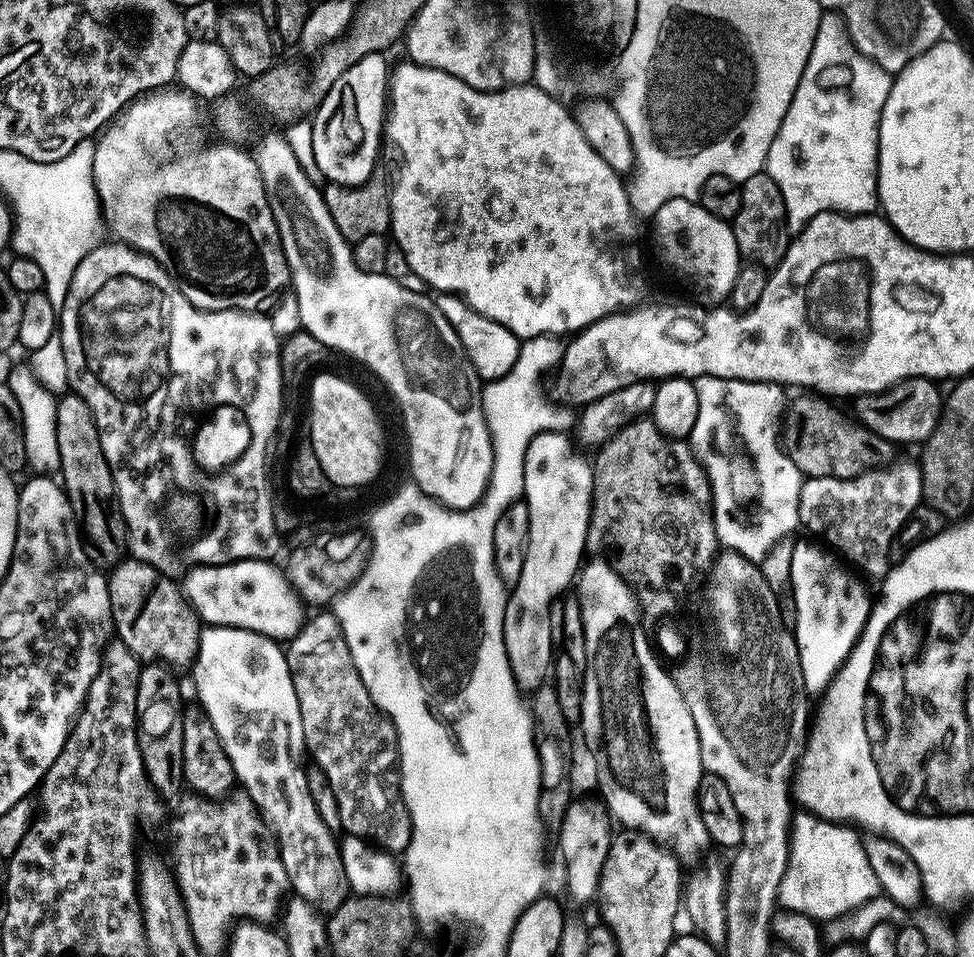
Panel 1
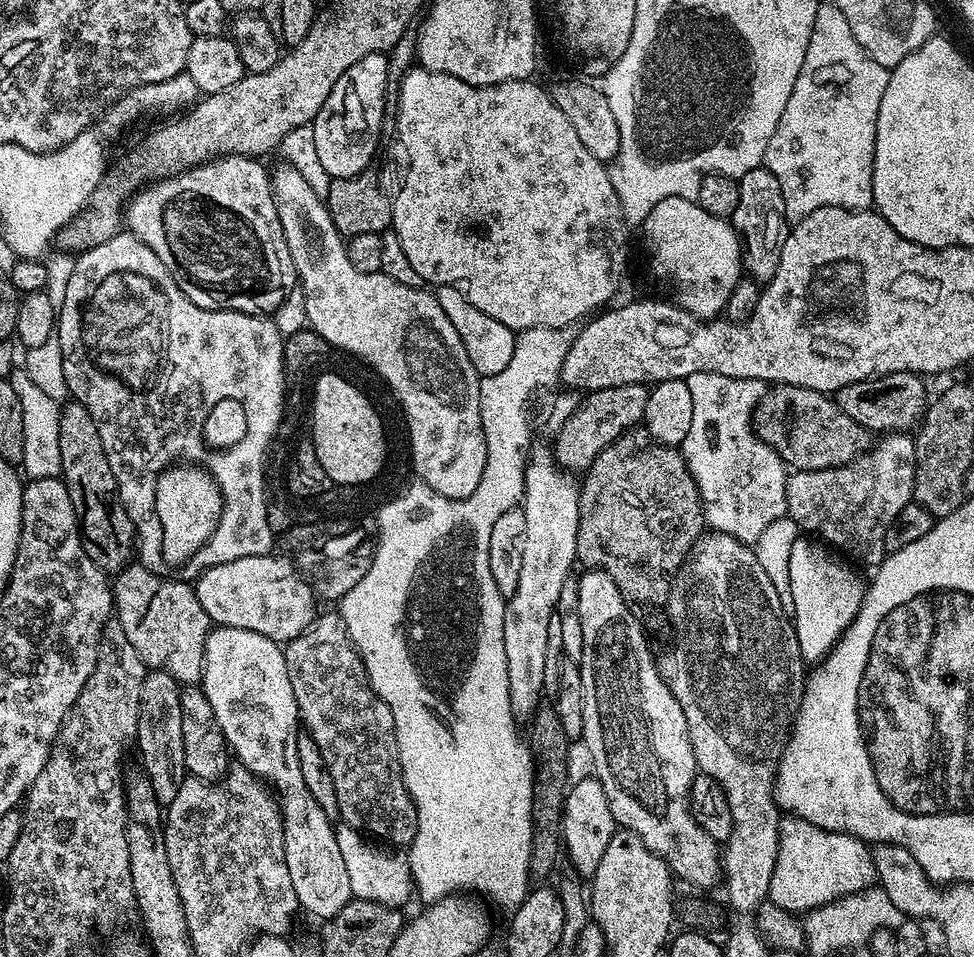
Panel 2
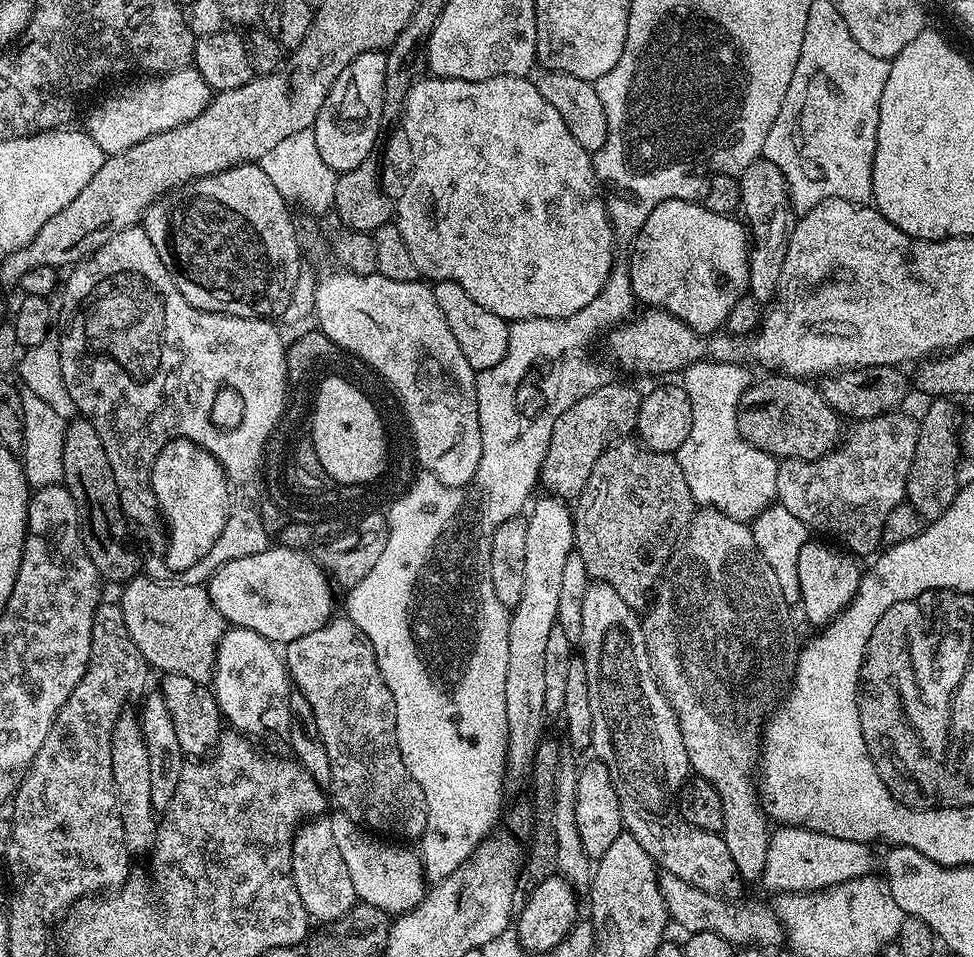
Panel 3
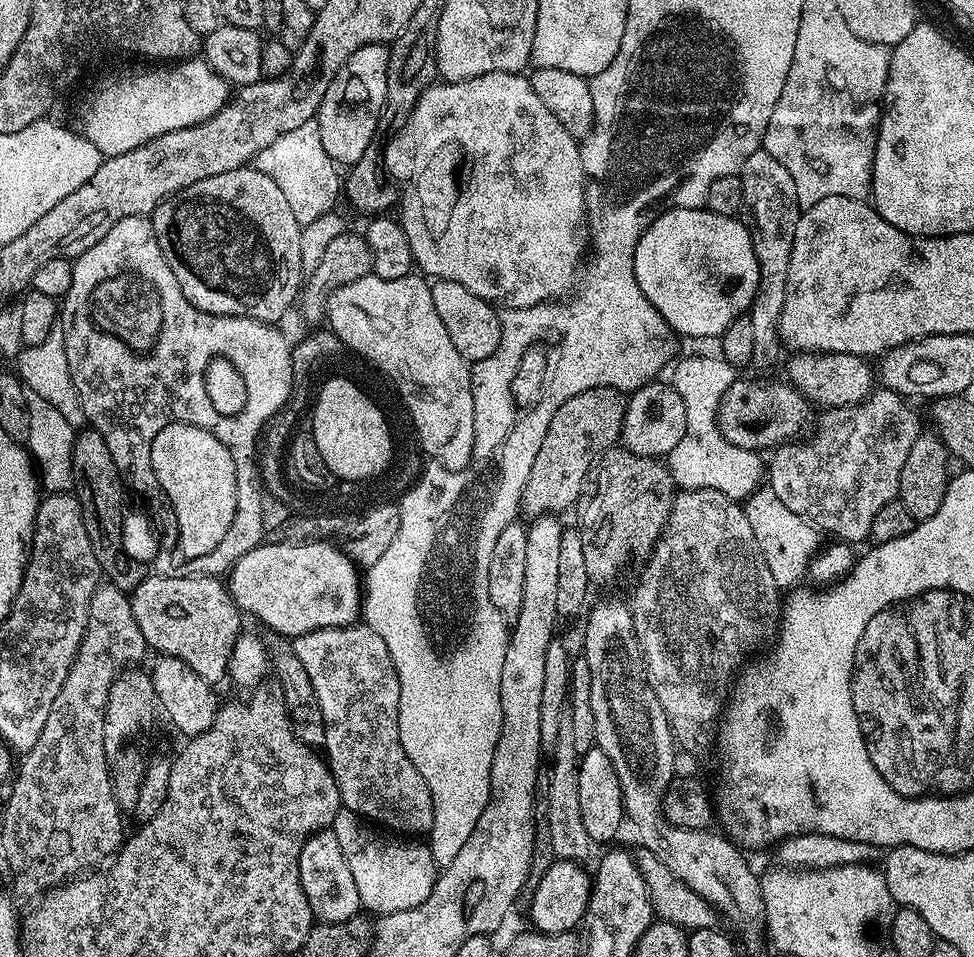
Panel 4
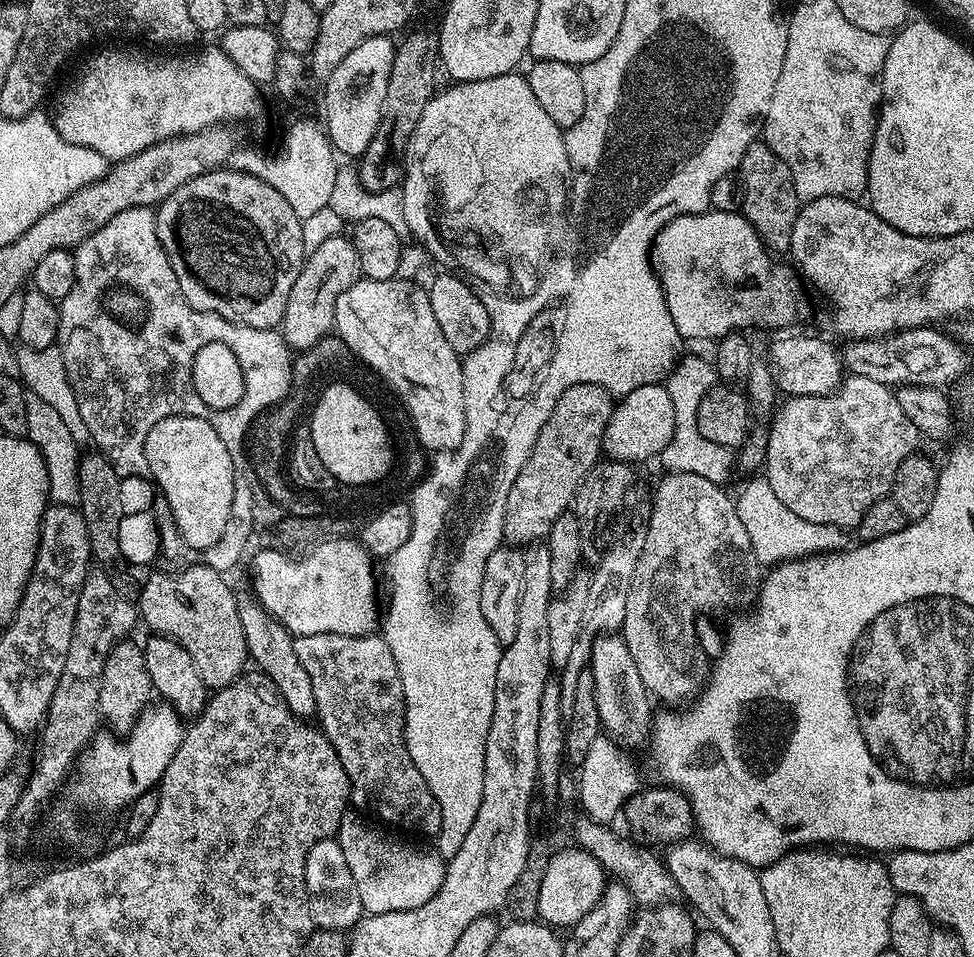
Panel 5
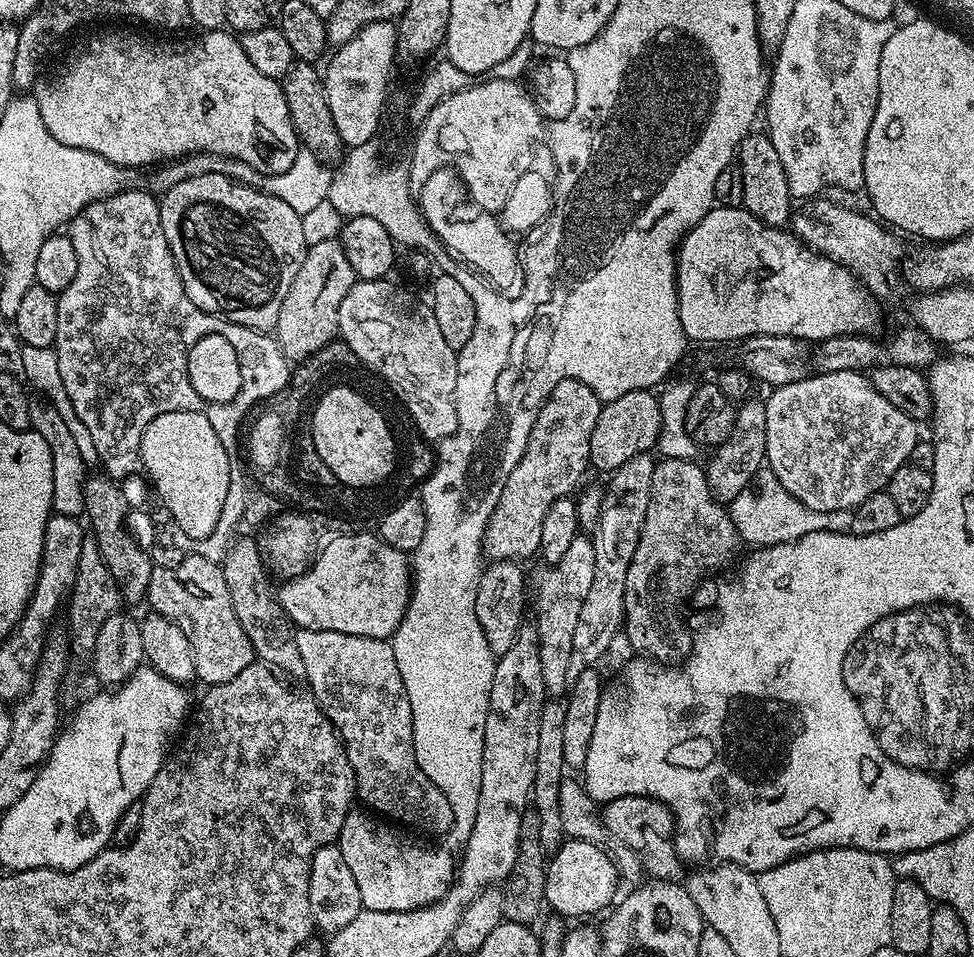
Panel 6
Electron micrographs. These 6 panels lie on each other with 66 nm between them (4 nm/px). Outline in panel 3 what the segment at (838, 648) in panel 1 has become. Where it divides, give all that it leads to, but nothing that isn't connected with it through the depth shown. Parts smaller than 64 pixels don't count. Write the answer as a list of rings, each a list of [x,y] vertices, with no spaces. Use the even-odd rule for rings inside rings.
[[[809,538],[798,553],[799,607],[804,607],[804,616],[815,626],[823,626],[836,619],[854,597],[860,585],[862,568],[856,565],[857,557],[825,542]],[[821,540],[821,541],[820,541]],[[836,547],[836,548],[831,548]],[[840,551],[840,552],[839,552]]]

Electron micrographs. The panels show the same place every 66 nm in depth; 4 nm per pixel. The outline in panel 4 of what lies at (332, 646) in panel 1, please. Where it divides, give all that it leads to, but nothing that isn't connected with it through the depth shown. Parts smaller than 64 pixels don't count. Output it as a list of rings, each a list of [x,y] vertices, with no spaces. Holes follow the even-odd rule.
[[[357,622],[347,624],[345,628],[323,628],[307,632],[295,637],[291,646],[310,678],[310,686],[314,686],[318,707],[322,710],[326,730],[323,751],[326,753],[328,769],[336,779],[341,805],[373,825],[385,824],[396,831],[393,833],[408,838],[420,838],[431,833],[434,826],[434,802],[422,774],[418,774],[410,758],[406,758],[406,750],[402,750],[398,734],[398,676],[389,651],[386,650],[386,642],[382,642],[382,638],[378,638],[378,634],[374,634],[367,624]]]

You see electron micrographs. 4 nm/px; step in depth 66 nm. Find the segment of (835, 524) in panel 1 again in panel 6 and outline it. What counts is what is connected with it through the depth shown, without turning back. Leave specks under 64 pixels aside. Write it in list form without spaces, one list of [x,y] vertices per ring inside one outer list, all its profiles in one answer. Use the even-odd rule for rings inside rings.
[[[850,370],[817,371],[798,382],[790,382],[786,386],[772,388],[769,393],[769,396],[766,396],[764,400],[766,406],[767,467],[771,468],[772,473],[778,478],[778,482],[782,482],[782,486],[786,486],[786,490],[790,490],[790,494],[794,494],[794,498],[798,498],[798,502],[802,502],[802,506],[806,506],[810,510],[852,512],[859,504],[866,502],[866,498],[870,498],[870,494],[885,491],[890,480],[894,478],[895,472],[913,459],[918,447],[916,439],[919,438],[920,432],[916,429],[919,428],[917,421],[911,420],[906,414],[902,414],[902,410],[898,410],[898,406],[892,405],[887,398],[882,398],[882,394],[874,388],[871,379],[863,372],[851,372]]]

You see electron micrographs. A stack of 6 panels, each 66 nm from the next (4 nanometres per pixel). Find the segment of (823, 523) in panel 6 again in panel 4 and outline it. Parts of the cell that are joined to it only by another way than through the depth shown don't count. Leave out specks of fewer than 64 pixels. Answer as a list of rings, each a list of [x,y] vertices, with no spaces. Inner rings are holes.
[[[767,486],[757,488],[743,501],[742,507],[746,522],[750,522],[754,530],[754,542],[758,542],[758,550],[762,550],[766,566],[770,566],[770,574],[774,574],[774,582],[782,590],[795,589],[805,579],[809,561],[822,547],[820,529],[815,528],[809,520],[794,514],[794,510],[785,506],[782,498],[778,498],[778,494],[774,494],[774,490]]]

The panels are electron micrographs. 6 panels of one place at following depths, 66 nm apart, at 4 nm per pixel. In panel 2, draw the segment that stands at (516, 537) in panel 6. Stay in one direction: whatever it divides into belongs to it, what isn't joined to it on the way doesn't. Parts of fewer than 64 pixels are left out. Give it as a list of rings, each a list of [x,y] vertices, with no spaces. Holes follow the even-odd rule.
[[[643,384],[614,386],[590,392],[577,403],[576,408],[566,418],[566,422],[555,433],[554,455],[556,463],[569,473],[587,473],[590,465],[610,446],[623,432],[631,432],[643,421],[649,389]],[[638,423],[638,424],[636,424]]]

